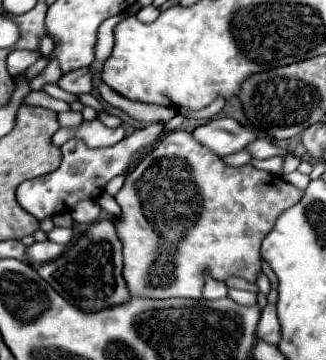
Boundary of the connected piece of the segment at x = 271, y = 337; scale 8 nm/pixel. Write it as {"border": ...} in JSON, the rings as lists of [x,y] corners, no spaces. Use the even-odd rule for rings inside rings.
{"border":[[[268,304],[262,310],[256,336],[258,338],[264,338],[270,344],[278,344],[280,342],[280,322],[278,322],[278,316],[276,316],[276,306]]]}

